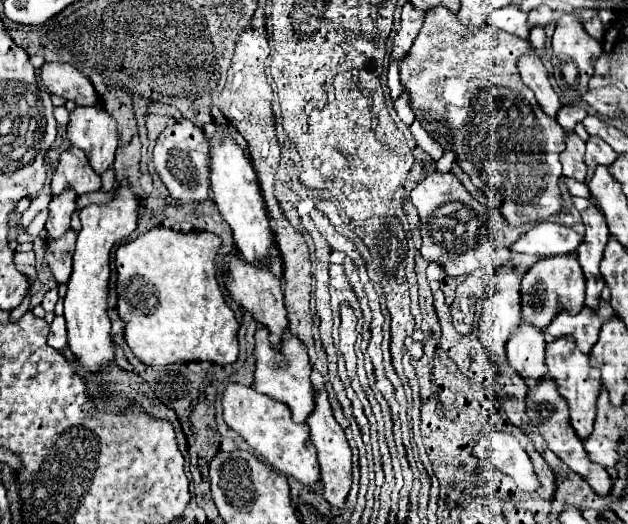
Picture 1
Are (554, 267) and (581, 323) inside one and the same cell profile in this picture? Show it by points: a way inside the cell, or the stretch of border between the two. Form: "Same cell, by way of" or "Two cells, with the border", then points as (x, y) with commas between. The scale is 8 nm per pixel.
Two cells, with the border (545, 332), (552, 323), (552, 320), (560, 312), (566, 311), (568, 314), (576, 315), (581, 313), (581, 309), (584, 307)

